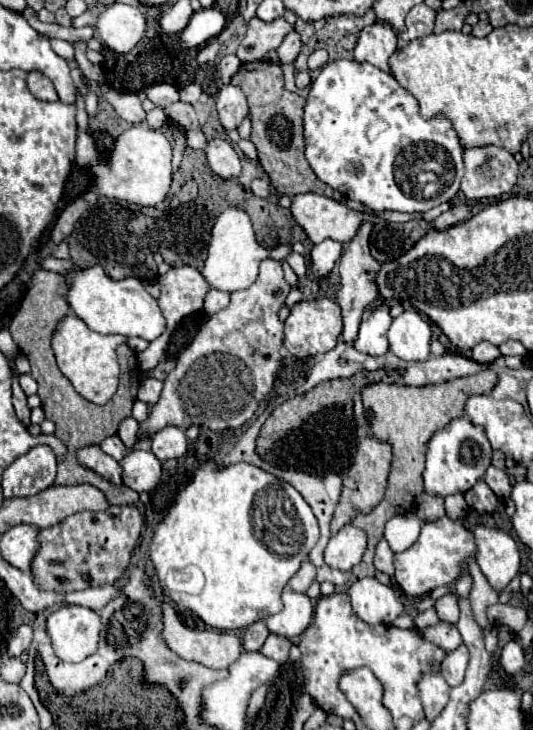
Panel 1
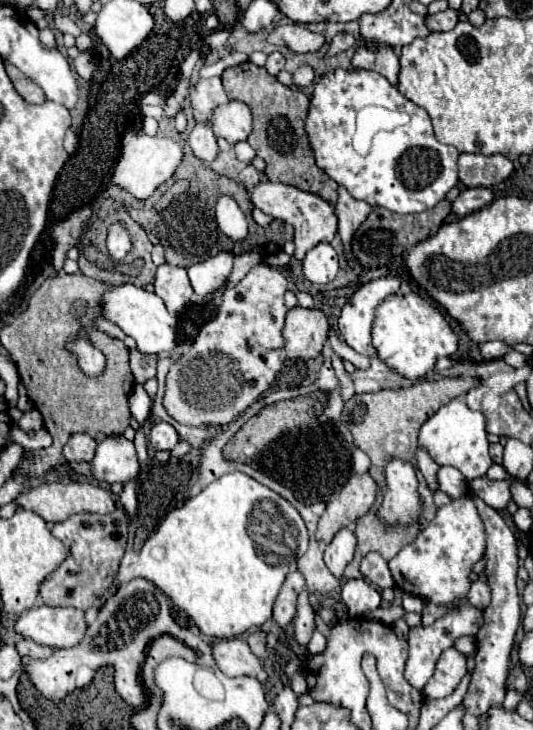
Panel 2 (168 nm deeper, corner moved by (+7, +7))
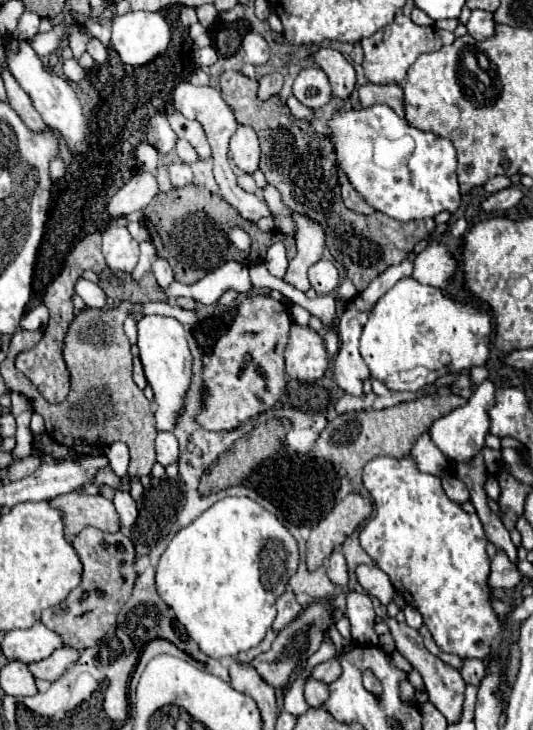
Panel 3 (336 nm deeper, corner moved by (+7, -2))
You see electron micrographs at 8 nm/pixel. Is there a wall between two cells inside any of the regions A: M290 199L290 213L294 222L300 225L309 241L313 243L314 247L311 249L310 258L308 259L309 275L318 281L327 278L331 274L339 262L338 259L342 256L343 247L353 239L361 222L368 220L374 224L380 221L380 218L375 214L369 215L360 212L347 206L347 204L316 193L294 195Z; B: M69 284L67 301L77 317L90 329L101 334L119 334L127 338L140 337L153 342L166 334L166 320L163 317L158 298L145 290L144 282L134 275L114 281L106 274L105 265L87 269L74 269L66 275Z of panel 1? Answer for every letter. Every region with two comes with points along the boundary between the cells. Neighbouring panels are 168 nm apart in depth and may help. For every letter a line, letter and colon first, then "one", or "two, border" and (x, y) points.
A: two, border (313, 245), (321, 240), (331, 239), (339, 241), (343, 246)
B: one

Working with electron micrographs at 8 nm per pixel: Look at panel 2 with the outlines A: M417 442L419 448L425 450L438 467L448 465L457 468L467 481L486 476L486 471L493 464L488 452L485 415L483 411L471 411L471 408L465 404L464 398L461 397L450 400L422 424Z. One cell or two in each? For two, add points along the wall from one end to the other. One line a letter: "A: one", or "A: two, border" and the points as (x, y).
A: one

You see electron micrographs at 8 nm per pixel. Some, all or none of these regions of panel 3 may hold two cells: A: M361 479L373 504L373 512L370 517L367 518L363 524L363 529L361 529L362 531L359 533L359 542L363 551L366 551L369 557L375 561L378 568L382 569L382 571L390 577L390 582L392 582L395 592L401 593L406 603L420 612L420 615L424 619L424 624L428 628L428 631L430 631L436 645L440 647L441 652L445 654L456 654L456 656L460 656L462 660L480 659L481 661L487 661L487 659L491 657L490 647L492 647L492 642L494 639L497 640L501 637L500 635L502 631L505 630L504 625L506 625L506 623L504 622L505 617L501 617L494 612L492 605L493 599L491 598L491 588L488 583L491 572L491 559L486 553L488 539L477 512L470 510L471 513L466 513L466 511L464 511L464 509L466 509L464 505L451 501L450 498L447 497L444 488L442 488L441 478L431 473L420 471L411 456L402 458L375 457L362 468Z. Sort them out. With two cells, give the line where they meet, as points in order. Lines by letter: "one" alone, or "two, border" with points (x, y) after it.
A: one

